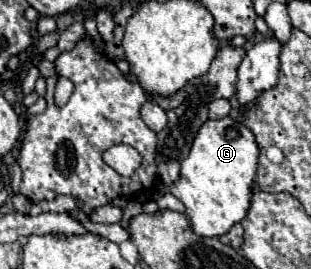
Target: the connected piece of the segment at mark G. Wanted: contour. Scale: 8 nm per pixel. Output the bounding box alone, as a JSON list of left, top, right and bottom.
[164,116,260,238]

